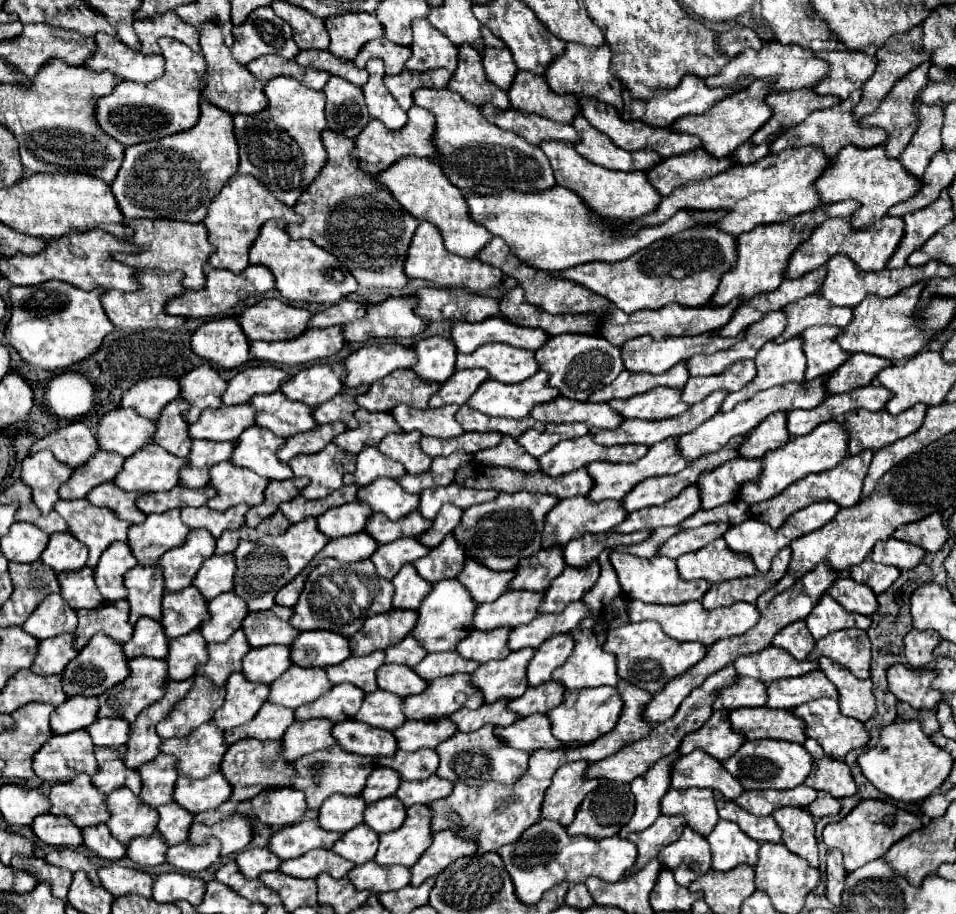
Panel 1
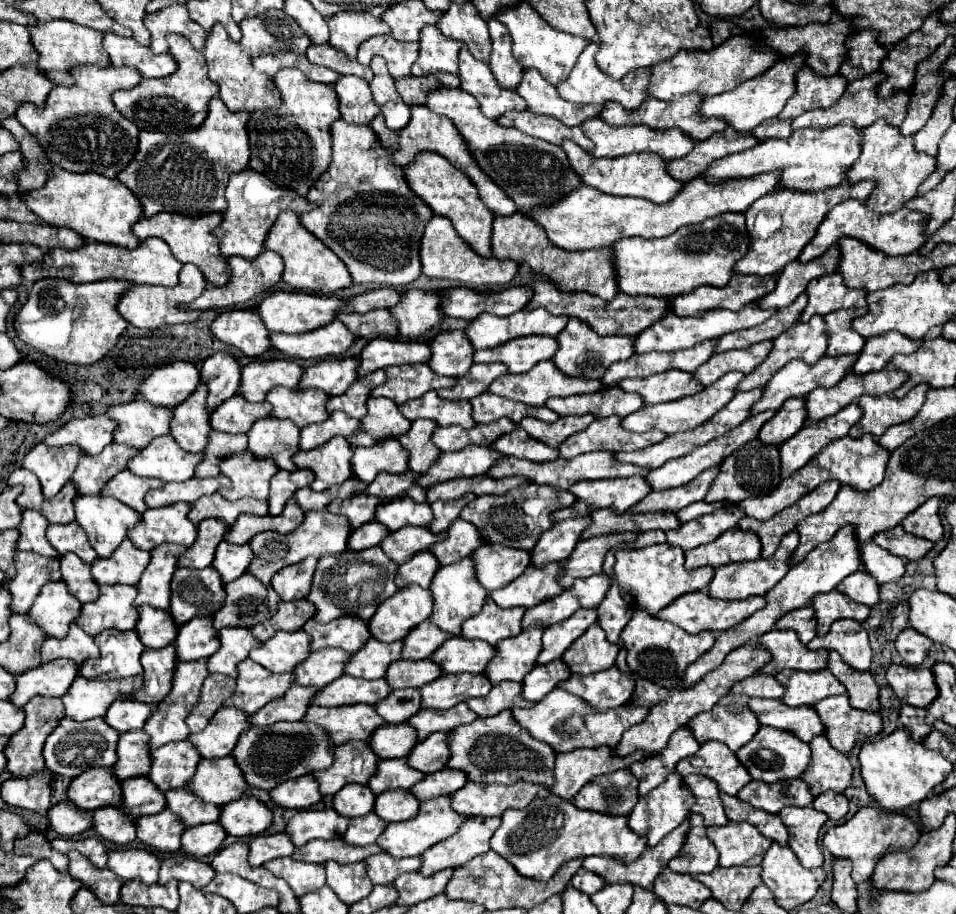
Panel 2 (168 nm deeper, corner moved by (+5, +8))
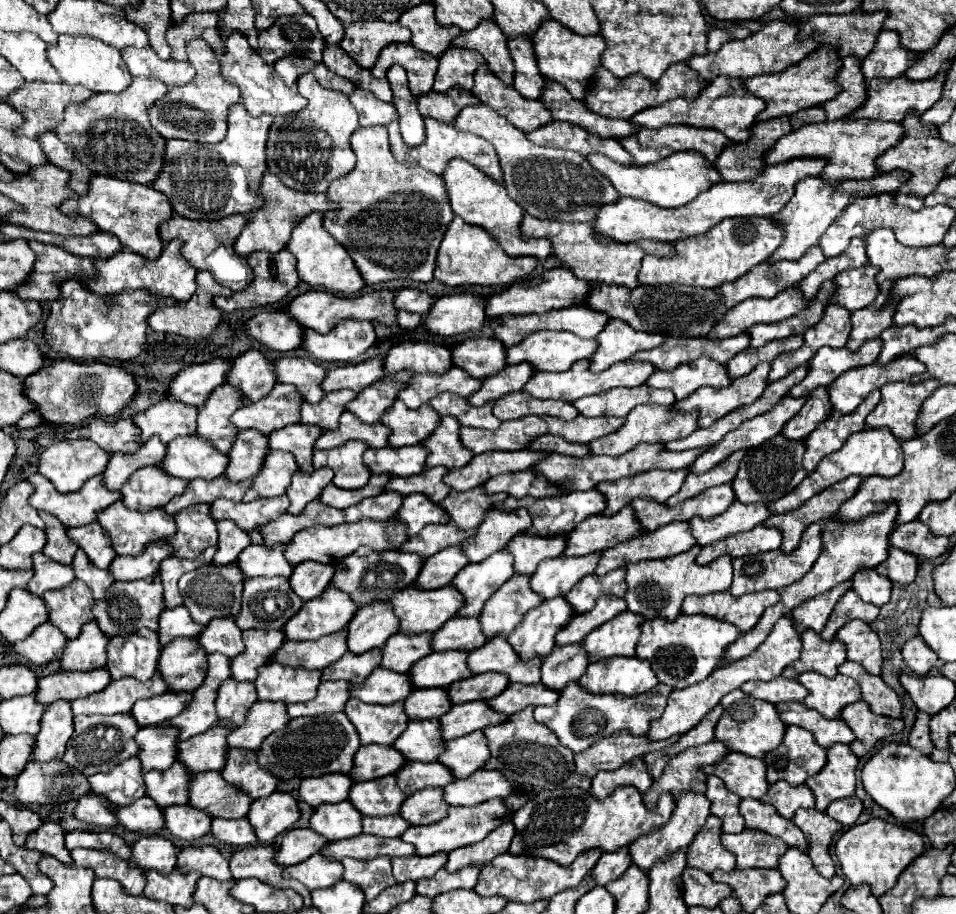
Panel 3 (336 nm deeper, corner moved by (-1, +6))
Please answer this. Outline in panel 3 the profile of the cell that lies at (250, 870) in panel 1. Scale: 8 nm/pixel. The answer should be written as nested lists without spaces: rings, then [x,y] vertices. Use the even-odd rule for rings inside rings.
[[[310,828],[288,830],[282,838],[278,852],[276,852],[276,862],[282,866],[304,862],[312,854],[320,852],[324,844],[326,844],[326,840]]]

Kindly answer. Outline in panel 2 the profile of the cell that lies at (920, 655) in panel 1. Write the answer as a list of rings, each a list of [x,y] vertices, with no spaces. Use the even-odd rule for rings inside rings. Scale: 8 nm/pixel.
[[[906,628],[898,634],[896,650],[908,666],[920,666],[930,648],[932,648],[932,640],[922,636],[914,628]]]

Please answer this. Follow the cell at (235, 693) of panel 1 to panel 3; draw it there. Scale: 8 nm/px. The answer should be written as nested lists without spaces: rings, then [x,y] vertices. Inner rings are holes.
[[[268,662],[260,666],[256,678],[258,700],[272,702],[308,702],[316,696],[320,684],[320,670],[294,670]]]

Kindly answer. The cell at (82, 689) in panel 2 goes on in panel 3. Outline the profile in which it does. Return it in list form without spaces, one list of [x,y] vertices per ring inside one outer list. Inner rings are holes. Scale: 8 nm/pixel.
[[[154,674],[148,682],[140,682],[134,678],[120,678],[112,680],[104,690],[76,698],[70,702],[74,714],[118,714],[118,712],[130,712],[136,700],[140,698],[152,698],[158,694],[168,692],[168,686],[164,684],[160,674]]]

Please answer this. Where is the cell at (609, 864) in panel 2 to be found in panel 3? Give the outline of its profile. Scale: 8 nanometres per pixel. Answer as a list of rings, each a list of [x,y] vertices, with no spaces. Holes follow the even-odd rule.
[[[692,792],[682,794],[680,800],[676,800],[672,818],[660,830],[656,830],[656,834],[650,834],[650,836],[644,836],[644,838],[638,838],[636,842],[632,842],[632,846],[628,848],[632,864],[636,864],[640,870],[648,872],[656,862],[666,860],[668,856],[686,848],[694,840],[694,836],[700,832],[700,828],[704,826],[708,816],[710,816],[710,800],[706,796],[692,794]]]

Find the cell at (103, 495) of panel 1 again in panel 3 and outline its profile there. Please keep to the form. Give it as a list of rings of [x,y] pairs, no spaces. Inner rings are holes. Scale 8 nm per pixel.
[[[146,466],[136,470],[122,486],[122,502],[130,510],[148,512],[166,506],[174,496],[182,494],[188,482],[164,474],[158,466]]]

